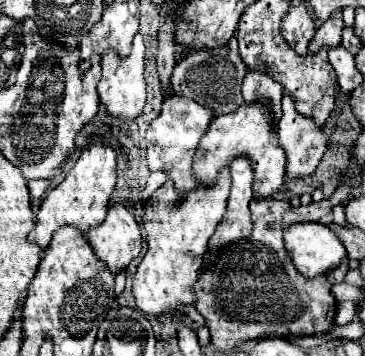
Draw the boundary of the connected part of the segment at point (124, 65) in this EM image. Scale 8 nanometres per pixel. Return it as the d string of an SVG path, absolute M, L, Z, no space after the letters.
M140 33L134 37L132 53L128 59L120 59L118 55L114 55L114 51L102 57L102 79L98 83L98 95L110 117L136 119L142 115L146 103L146 81L144 81L144 41Z

